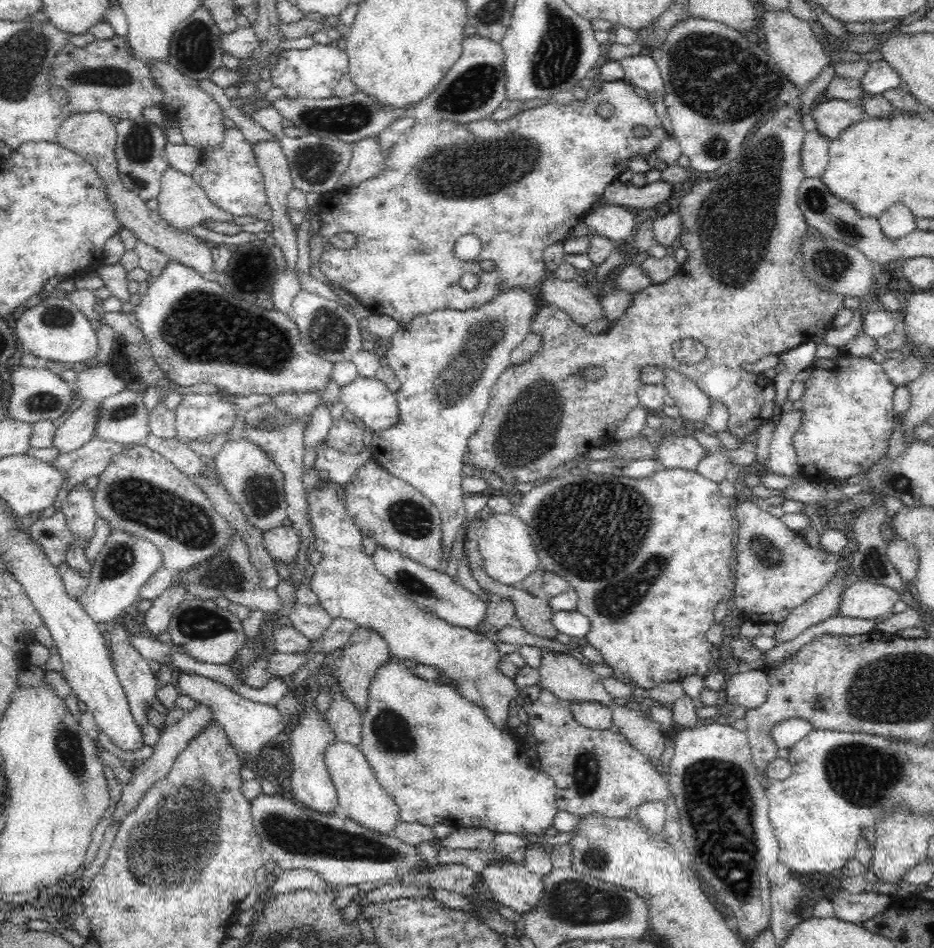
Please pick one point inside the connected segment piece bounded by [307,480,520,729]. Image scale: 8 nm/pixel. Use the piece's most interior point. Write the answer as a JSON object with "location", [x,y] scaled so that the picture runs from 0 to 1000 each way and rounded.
{"location":[373,617]}

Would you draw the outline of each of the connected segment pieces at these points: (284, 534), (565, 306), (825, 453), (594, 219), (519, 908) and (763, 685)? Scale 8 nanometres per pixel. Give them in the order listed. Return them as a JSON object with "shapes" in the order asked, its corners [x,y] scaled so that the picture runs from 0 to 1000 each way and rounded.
{"shapes":[[[[308,552],[291,557],[282,563],[283,579],[290,591],[313,596],[323,576],[323,565]]],[[[588,288],[575,307],[579,308],[578,312],[585,319],[609,330],[624,345],[648,333],[643,318],[638,314],[635,305],[632,302],[622,302],[617,295],[597,296],[594,288]]],[[[901,368],[893,378],[870,380],[865,389],[867,396],[858,418],[858,448],[846,464],[853,497],[868,509],[909,505],[925,498],[938,484],[951,478],[953,460],[957,456],[957,441],[960,439],[955,424],[959,406],[942,383],[930,377],[911,377]]],[[[645,216],[626,227],[630,243],[649,249],[660,258],[671,256],[680,245],[679,225],[670,217]]],[[[549,908],[525,910],[514,923],[529,947],[552,964],[572,960],[582,941],[580,925]]],[[[794,706],[792,710],[785,711],[778,719],[778,736],[786,746],[812,747],[820,741],[823,726],[820,709],[812,706]]]]}

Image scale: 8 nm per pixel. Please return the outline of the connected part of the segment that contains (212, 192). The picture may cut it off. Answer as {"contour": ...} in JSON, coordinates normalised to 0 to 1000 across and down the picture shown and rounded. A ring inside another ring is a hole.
{"contour":[[[239,133],[239,148],[233,154],[222,154],[214,159],[213,173],[206,181],[210,194],[222,205],[222,208],[229,214],[229,217],[245,224],[248,228],[273,228],[275,232],[285,232],[288,234],[291,228],[291,218],[287,214],[287,208],[284,204],[284,194],[279,178],[274,175],[272,166],[272,156],[263,150],[259,139],[254,134],[242,136]]]}

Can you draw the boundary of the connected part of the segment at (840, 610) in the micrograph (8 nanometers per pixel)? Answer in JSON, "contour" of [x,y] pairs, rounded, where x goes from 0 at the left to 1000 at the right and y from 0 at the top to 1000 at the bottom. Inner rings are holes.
{"contour":[[[920,612],[900,629],[893,650],[935,654],[954,646],[961,634],[958,621]]]}

